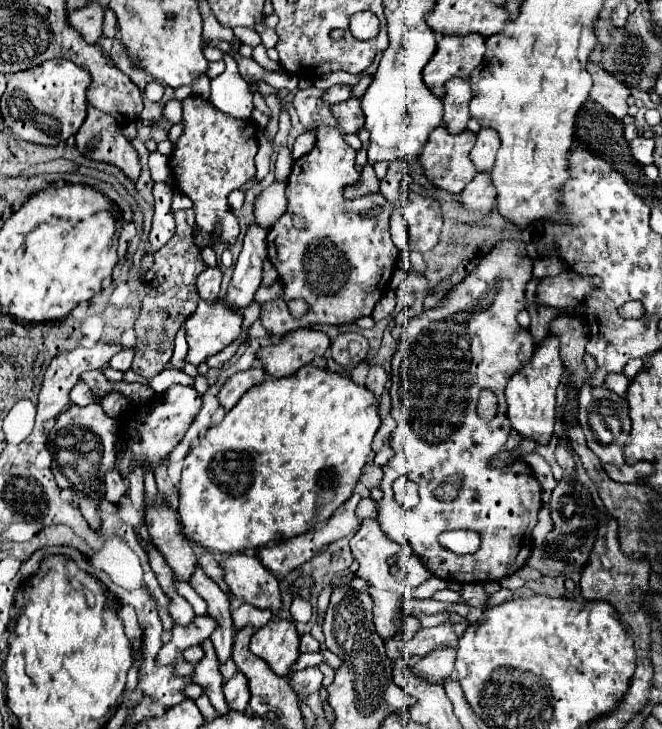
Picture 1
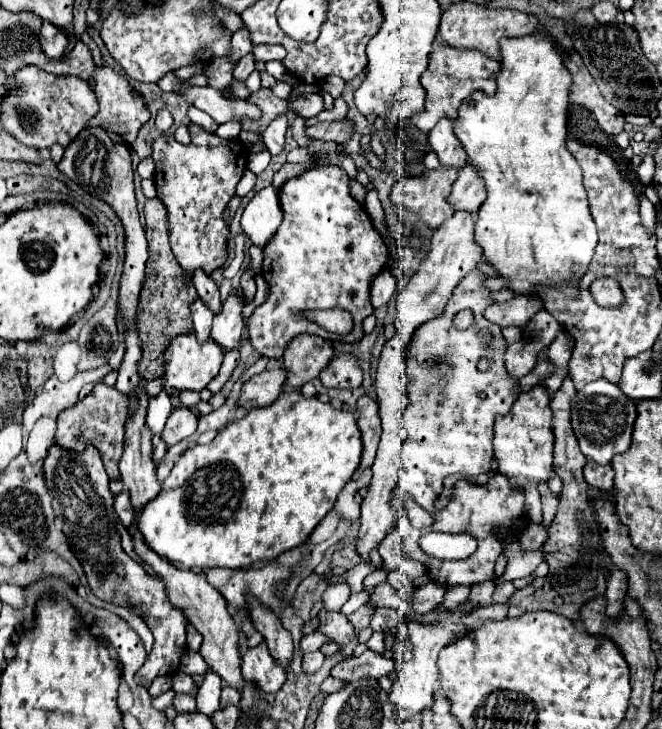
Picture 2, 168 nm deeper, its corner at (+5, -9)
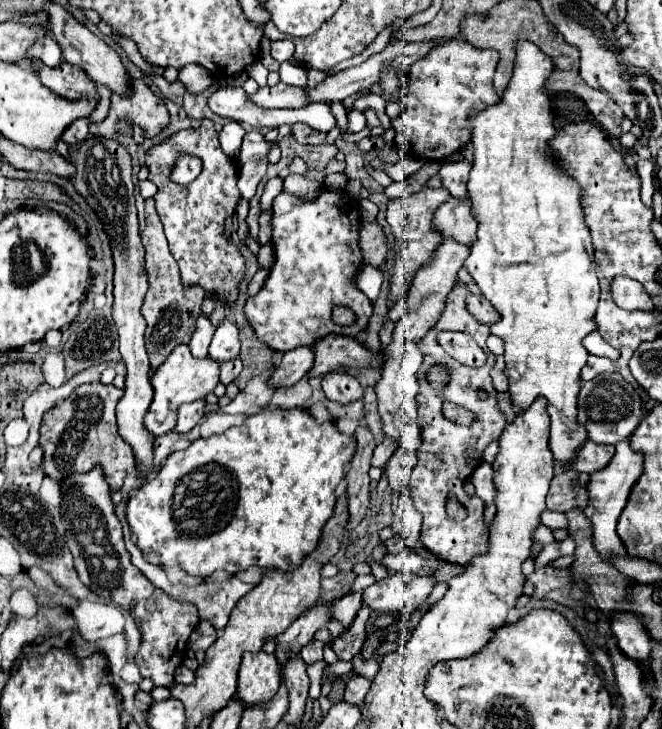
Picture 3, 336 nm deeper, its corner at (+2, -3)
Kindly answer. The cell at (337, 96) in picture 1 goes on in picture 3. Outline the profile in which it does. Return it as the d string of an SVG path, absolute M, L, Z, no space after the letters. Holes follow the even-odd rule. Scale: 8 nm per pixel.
M278 83L276 87L262 87L258 93L250 95L252 101L260 107L268 109L284 109L284 107L304 107L308 105L308 87L294 87Z

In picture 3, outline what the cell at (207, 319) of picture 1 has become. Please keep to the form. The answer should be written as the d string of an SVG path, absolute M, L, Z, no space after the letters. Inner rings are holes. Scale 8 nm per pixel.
M178 345L168 359L154 371L152 387L154 387L154 401L144 417L144 425L152 435L170 433L176 425L176 411L182 403L192 403L196 399L204 399L214 387L220 383L220 365L212 357L198 359L190 353L188 345Z

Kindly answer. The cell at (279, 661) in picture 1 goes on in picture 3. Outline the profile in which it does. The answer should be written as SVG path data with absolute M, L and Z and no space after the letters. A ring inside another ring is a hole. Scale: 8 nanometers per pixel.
M266 651L244 653L238 671L238 697L246 705L270 701L280 687L280 665L276 655Z

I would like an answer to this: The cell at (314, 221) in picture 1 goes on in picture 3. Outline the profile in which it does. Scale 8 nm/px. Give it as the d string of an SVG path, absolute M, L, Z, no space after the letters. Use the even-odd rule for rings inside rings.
M324 185L314 199L298 199L282 191L274 199L272 211L274 263L260 293L250 297L244 307L256 337L270 349L284 353L312 345L328 333L360 335L372 317L372 301L356 285L356 275L362 267L360 203L344 189ZM334 305L350 307L358 315L356 323L350 327L334 325L330 321Z

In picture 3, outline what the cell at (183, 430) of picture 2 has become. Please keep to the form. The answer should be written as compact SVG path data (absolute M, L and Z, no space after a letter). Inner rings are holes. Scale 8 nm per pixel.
M204 399L188 403L188 405L182 405L178 409L178 421L176 421L174 431L176 433L188 433L190 429L194 429L194 425L198 425L200 419L204 417L204 405L206 405Z

